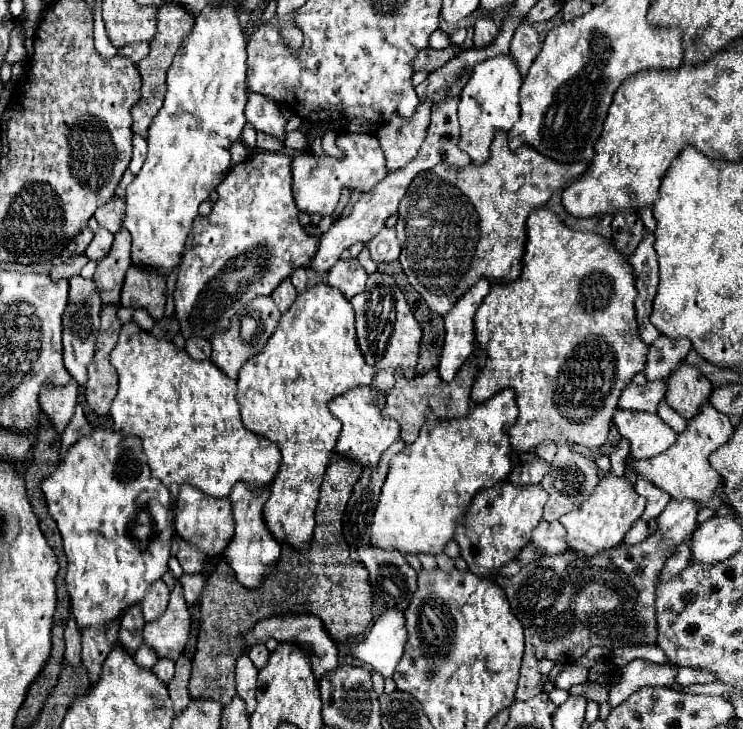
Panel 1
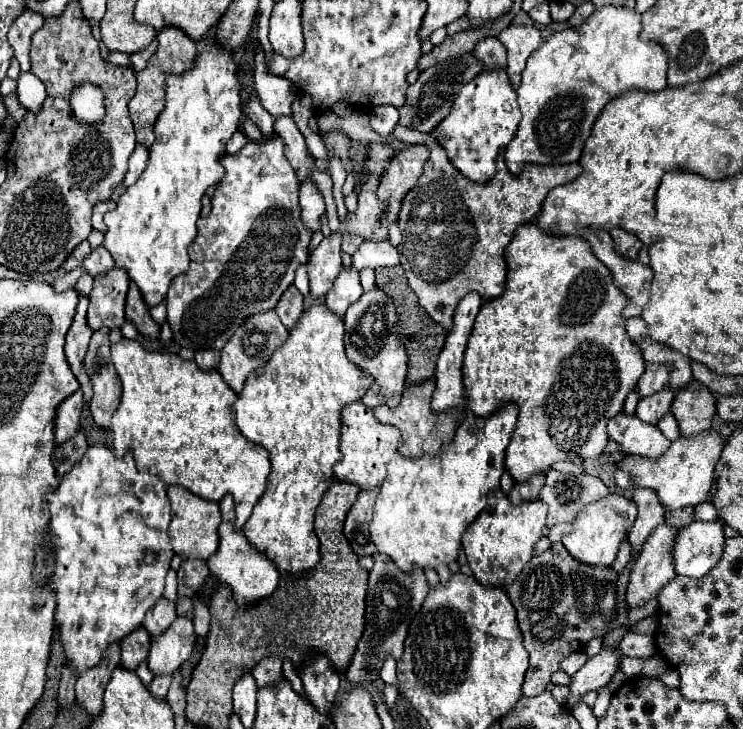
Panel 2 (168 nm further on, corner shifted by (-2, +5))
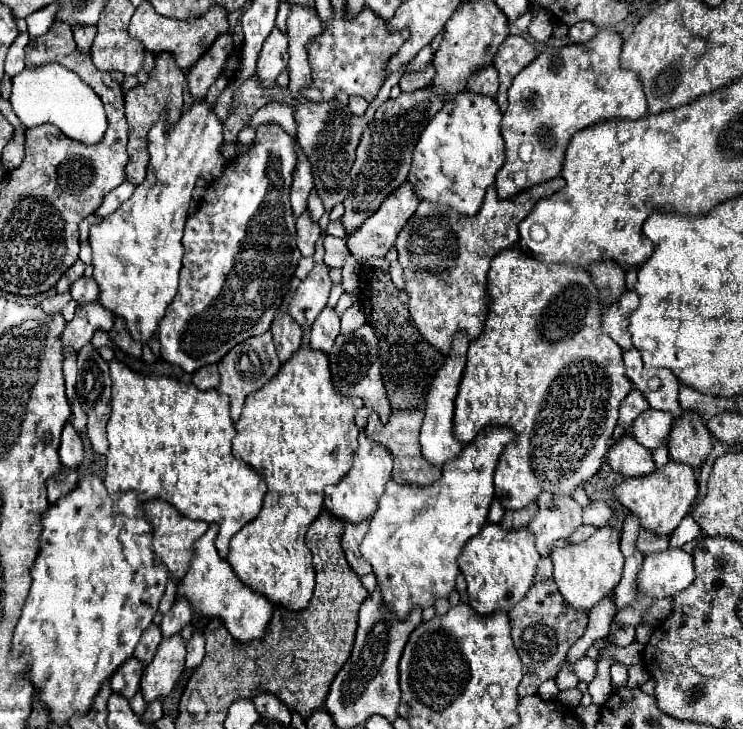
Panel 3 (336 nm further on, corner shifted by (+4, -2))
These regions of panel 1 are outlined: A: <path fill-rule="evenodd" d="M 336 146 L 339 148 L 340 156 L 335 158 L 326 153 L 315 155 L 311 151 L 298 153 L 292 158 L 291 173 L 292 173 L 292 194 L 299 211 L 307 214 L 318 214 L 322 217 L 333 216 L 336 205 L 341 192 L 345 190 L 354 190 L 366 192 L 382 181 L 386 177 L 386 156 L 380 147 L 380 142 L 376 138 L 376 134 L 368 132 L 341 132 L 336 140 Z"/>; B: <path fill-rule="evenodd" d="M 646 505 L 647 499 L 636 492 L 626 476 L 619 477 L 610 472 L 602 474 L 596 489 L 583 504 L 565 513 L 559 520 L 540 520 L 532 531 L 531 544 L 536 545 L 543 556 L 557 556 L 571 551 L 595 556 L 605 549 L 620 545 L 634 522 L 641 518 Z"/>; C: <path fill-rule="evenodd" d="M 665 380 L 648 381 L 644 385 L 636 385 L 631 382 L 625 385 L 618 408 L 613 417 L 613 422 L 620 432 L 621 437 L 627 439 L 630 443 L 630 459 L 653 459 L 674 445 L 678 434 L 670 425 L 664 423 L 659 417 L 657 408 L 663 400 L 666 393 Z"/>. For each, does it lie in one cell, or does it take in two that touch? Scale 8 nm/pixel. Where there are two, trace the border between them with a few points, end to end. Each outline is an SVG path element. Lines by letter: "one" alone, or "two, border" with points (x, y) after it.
A: one
B: two, border (559, 519), (559, 522), (565, 529), (566, 544), (571, 550)
C: two, border (619, 408), (638, 411), (656, 412)

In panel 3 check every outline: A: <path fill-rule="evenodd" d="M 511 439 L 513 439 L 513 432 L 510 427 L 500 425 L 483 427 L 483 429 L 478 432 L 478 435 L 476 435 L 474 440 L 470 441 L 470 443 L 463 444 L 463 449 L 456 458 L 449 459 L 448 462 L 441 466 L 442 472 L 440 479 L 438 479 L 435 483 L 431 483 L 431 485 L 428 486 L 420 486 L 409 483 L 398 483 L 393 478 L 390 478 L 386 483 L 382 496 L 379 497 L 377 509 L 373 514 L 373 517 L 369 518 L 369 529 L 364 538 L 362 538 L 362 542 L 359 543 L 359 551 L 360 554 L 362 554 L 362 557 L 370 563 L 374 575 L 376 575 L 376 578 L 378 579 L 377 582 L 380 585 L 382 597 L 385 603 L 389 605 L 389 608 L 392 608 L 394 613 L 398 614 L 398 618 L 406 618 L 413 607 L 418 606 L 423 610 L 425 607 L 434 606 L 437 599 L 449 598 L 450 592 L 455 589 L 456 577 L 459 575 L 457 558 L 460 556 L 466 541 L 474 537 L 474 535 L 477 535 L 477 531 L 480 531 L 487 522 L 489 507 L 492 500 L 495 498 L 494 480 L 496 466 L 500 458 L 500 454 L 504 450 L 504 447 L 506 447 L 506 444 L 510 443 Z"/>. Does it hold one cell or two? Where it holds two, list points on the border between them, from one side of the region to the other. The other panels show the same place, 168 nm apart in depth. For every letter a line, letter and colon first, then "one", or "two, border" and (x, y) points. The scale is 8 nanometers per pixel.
A: one

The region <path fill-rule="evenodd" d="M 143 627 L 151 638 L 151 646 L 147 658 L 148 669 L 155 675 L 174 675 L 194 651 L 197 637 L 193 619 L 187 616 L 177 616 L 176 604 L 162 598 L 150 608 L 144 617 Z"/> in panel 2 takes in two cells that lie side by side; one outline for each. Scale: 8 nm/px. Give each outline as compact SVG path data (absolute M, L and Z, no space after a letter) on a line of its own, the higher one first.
M163 597L146 612L143 627L147 630L151 640L155 640L157 636L168 630L176 616L176 604Z
M176 616L166 632L151 640L148 669L155 675L174 675L190 658L196 642L193 619Z

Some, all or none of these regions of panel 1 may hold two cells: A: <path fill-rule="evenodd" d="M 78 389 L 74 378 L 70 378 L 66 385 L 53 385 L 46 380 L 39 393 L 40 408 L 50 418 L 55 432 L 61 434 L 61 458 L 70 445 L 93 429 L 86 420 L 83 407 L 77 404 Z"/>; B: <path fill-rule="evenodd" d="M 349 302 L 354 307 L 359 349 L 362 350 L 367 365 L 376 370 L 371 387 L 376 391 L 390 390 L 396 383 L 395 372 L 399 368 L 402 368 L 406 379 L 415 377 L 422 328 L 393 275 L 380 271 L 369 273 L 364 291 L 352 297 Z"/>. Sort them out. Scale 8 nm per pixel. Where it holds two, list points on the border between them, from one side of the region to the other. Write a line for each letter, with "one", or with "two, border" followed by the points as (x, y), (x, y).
A: two, border (77, 404), (70, 419), (61, 434)
B: one

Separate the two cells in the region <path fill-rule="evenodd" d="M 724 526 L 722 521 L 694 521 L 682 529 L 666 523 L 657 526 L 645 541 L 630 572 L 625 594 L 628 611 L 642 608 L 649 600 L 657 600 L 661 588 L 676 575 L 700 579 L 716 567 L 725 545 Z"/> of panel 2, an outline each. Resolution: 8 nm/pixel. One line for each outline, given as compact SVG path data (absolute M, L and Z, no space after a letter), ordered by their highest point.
M694 521L679 529L672 552L677 575L700 579L716 567L725 545L724 526L722 521Z
M662 523L648 536L643 548L641 548L641 554L637 557L631 570L632 572L630 572L630 580L625 594L628 611L642 608L649 600L657 600L661 588L664 588L666 583L673 580L677 575L674 570L672 552L675 536L678 532L679 529L676 527Z

